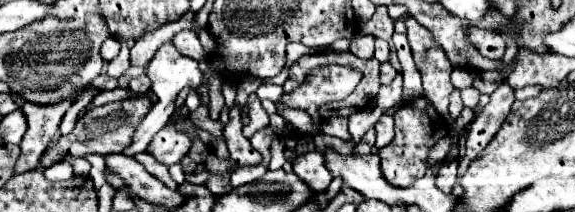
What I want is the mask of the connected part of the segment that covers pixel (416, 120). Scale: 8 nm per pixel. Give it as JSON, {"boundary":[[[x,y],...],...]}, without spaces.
{"boundary":[[[425,96],[403,104],[395,112],[395,138],[389,146],[379,150],[383,176],[387,178],[387,182],[391,182],[393,186],[409,186],[413,180],[425,176],[427,156],[429,156],[431,146],[423,144],[423,136],[435,140],[435,128],[437,126],[445,126],[445,122],[443,122],[443,118],[439,118],[439,114],[435,112],[435,108],[431,106],[431,102]]]}

